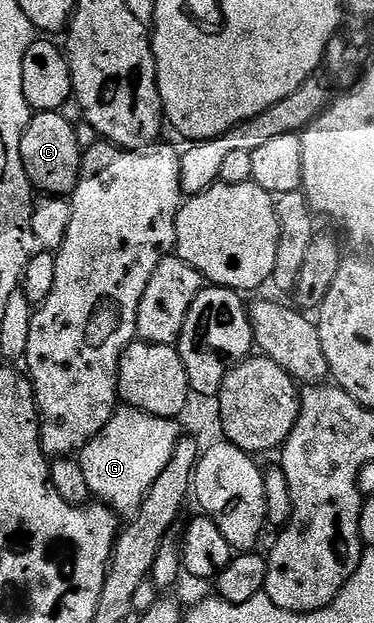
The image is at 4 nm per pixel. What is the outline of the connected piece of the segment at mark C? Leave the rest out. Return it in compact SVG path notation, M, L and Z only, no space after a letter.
M61 111L31 115L30 125L24 130L20 142L20 158L30 183L39 193L66 198L78 181L84 148L78 145L78 136L73 126L62 115Z

